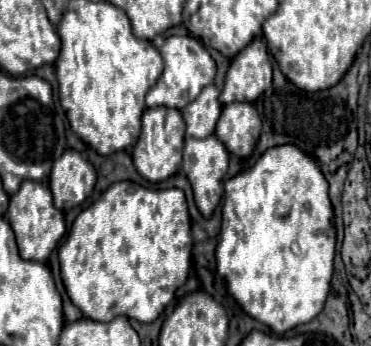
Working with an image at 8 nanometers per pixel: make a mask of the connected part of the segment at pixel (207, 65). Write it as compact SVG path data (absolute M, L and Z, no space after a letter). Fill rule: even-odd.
M191 35L167 37L165 45L159 51L161 51L161 57L165 61L165 69L163 69L163 75L159 77L159 81L155 83L155 87L151 87L147 97L145 97L147 107L165 105L165 107L173 107L173 109L183 109L187 103L191 103L199 95L199 91L205 85L213 83L215 61L207 53L207 49Z

